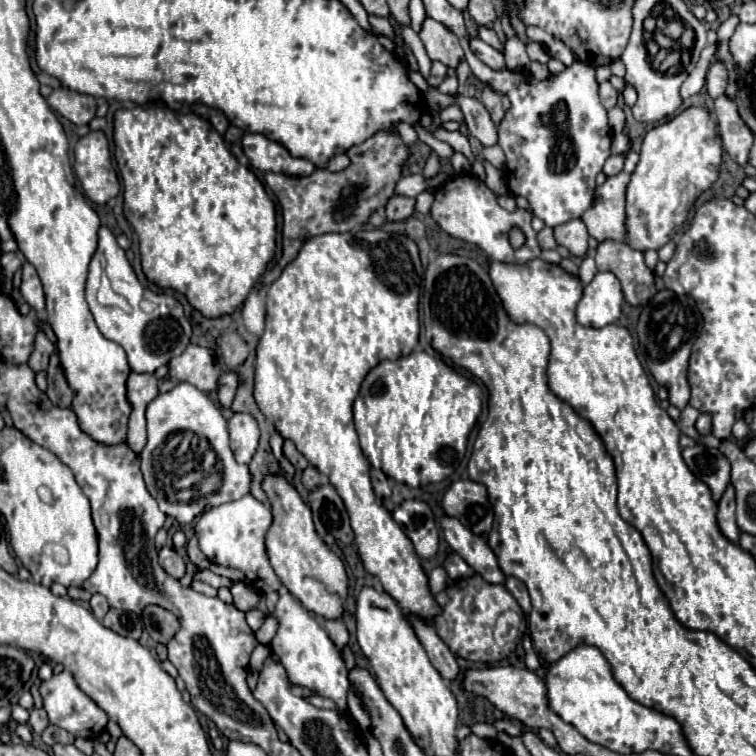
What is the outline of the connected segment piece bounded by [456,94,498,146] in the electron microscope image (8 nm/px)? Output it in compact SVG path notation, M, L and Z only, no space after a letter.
M458 94L456 102L460 106L460 110L466 116L466 124L468 130L474 138L480 140L482 146L494 146L498 142L498 134L496 134L496 124L492 122L488 110L484 108L484 104L478 98L470 98L466 94Z

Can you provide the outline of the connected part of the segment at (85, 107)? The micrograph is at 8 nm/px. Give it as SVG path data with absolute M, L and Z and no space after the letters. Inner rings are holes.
M54 90L48 96L48 104L52 110L62 114L74 124L88 124L96 116L96 100L86 94L78 92L68 92L68 90Z

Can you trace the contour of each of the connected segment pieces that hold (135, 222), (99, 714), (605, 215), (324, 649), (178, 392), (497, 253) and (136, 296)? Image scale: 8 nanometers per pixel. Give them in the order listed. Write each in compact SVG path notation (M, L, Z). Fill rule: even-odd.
M150 104L150 106L136 106L134 110L118 110L114 116L113 127L113 154L116 160L119 175L123 185L124 214L132 228L138 234L140 240L140 260L142 260L142 272L144 276L160 286L160 288L172 288L176 292L182 292L186 300L206 318L220 318L224 314L232 314L242 308L242 302L248 298L250 290L256 286L258 278L264 274L266 266L274 258L276 252L276 208L270 196L266 194L264 186L256 178L252 170L246 166L240 166L238 160L230 154L230 150L224 146L222 136L210 126L208 120L200 116L180 116L172 110L168 110L162 104Z
M64 670L56 676L52 676L50 680L42 682L40 684L40 694L42 694L42 700L44 700L44 710L48 712L48 718L54 726L60 726L64 730L68 730L72 736L78 736L78 738L96 738L100 736L104 730L106 730L106 724L108 724L108 716L106 712L90 698L86 696L78 684L74 682L70 670Z
M620 172L606 178L602 186L596 188L596 200L582 220L588 228L588 234L598 242L604 240L626 240L626 186L630 174Z
M280 588L278 592L280 592L280 600L272 614L278 618L280 626L270 642L272 652L280 658L280 664L284 666L290 682L310 688L322 698L330 698L336 704L336 708L344 712L348 708L346 704L348 668L340 658L340 650L334 646L326 630L322 630L322 624L318 622L316 616L312 616L310 610L306 610L286 588Z
M180 382L170 392L158 394L146 408L146 422L148 442L140 452L140 464L146 488L154 496L164 514L174 516L180 524L188 524L210 506L220 506L222 502L238 500L250 492L248 466L238 464L232 456L232 450L228 446L228 426L222 412L196 386ZM186 430L194 432L200 438L198 460L190 462L190 468L156 468L156 452L166 444L166 440L172 434Z
M468 174L456 176L456 178L452 178L450 182L446 182L444 186L440 186L436 190L440 190L440 192L434 194L434 204L430 208L430 216L438 222L438 226L446 234L480 246L488 254L488 258L496 260L496 262L518 262L518 264L524 264L530 258L538 258L540 256L540 246L536 242L536 232L530 226L532 214L522 210L522 208L516 208L514 212L504 210L498 204L496 194L482 180L478 180L476 176L468 176ZM514 226L520 228L524 232L524 236L526 236L524 246L518 248L518 250L514 250L510 246L510 240L508 240L508 232Z
M100 226L100 230L98 230L98 254L102 254L106 258L106 276L110 278L114 292L128 298L132 312L126 314L120 308L98 304L96 294L88 294L88 280L86 280L86 300L90 304L94 320L100 328L100 332L108 340L118 342L126 350L128 364L134 372L152 374L158 366L168 364L168 360L172 356L178 356L186 348L186 344L190 342L192 330L190 330L190 322L186 320L186 316L182 312L182 304L168 294L150 292L148 288L144 288L136 280L136 274L134 274L134 270L124 254L124 250L118 246L114 234L106 226Z

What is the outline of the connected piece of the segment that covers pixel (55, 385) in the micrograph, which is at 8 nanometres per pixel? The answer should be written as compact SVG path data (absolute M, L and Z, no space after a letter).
M58 354L50 356L50 364L48 364L48 390L46 390L48 398L56 404L56 406L70 406L74 392L66 382L64 370L60 366L60 358Z

